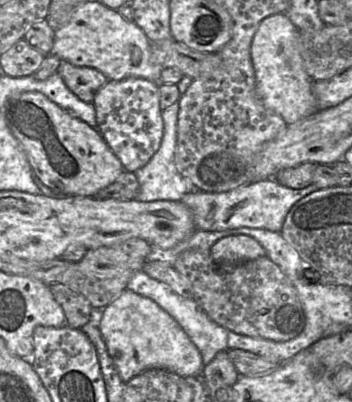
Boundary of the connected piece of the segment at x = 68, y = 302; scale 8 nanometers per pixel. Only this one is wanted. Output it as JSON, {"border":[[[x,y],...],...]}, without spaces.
{"border":[[[60,282],[50,284],[49,287],[64,311],[68,326],[81,329],[90,321],[93,307],[82,294]]]}

